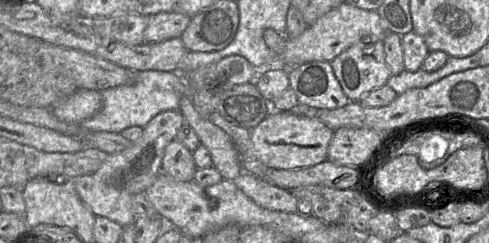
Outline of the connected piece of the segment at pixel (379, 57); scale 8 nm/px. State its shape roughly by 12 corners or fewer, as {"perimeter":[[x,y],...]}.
{"perimeter":[[383,40],[358,41],[330,63],[349,102],[391,76]]}

